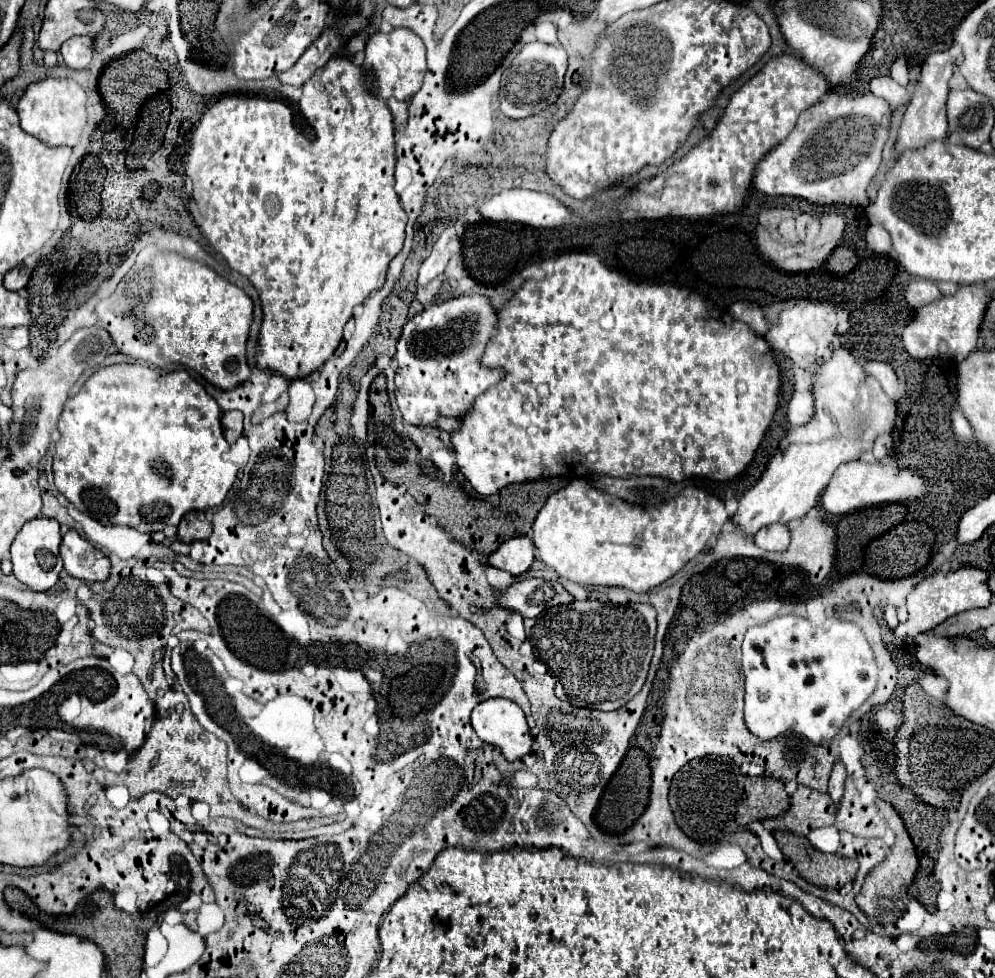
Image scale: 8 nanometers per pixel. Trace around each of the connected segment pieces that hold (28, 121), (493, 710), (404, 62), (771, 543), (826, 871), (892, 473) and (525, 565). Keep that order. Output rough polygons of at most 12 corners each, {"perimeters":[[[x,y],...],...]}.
{"perimeters":[[[72,79],[32,83],[20,127],[52,147],[74,147],[86,93]],[[510,699],[472,711],[478,737],[508,761],[532,751],[526,715]],[[404,27],[376,31],[364,67],[384,101],[410,99],[426,73],[424,43]],[[786,525],[764,527],[754,543],[766,551],[782,551],[790,543]],[[774,831],[784,857],[808,883],[842,887],[856,859],[822,853],[802,835]],[[850,461],[820,497],[826,513],[926,493],[924,481],[890,463]],[[528,535],[504,541],[490,565],[520,575],[534,561]]]}

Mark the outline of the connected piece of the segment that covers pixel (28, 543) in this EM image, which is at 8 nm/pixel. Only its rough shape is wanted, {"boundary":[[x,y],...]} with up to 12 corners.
{"boundary":[[30,519],[12,543],[16,579],[34,591],[58,581],[58,521]]}

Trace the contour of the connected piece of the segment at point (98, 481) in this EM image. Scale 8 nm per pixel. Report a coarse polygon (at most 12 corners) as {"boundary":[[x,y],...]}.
{"boundary":[[98,369],[66,401],[54,485],[142,533],[236,479],[184,369]]}

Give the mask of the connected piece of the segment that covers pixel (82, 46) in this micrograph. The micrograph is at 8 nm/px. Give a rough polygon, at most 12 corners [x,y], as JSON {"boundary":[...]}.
{"boundary":[[72,37],[60,49],[70,69],[86,69],[94,57],[92,37]]}

